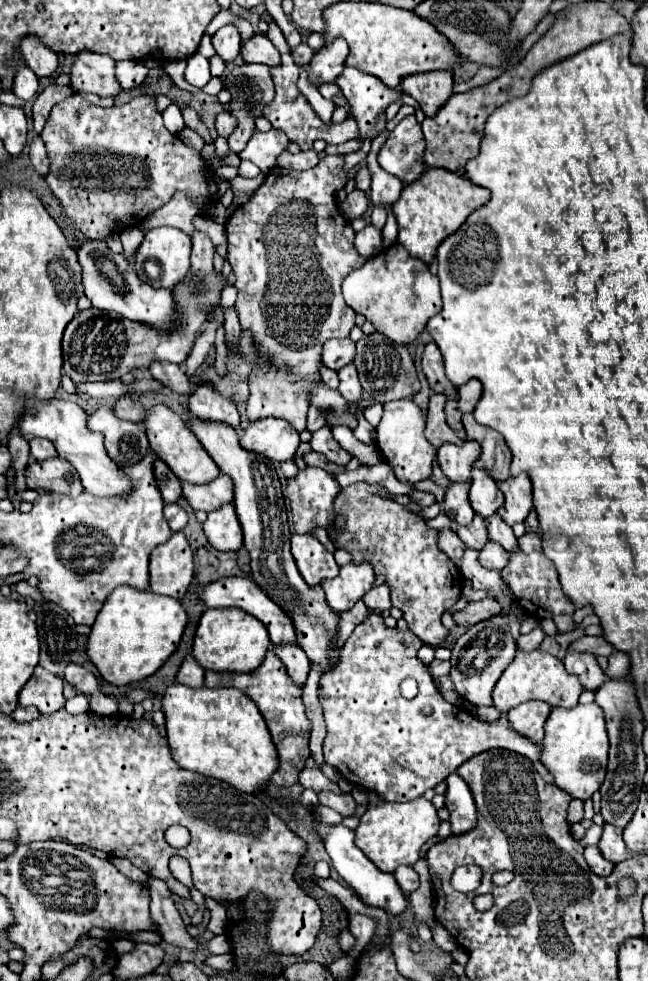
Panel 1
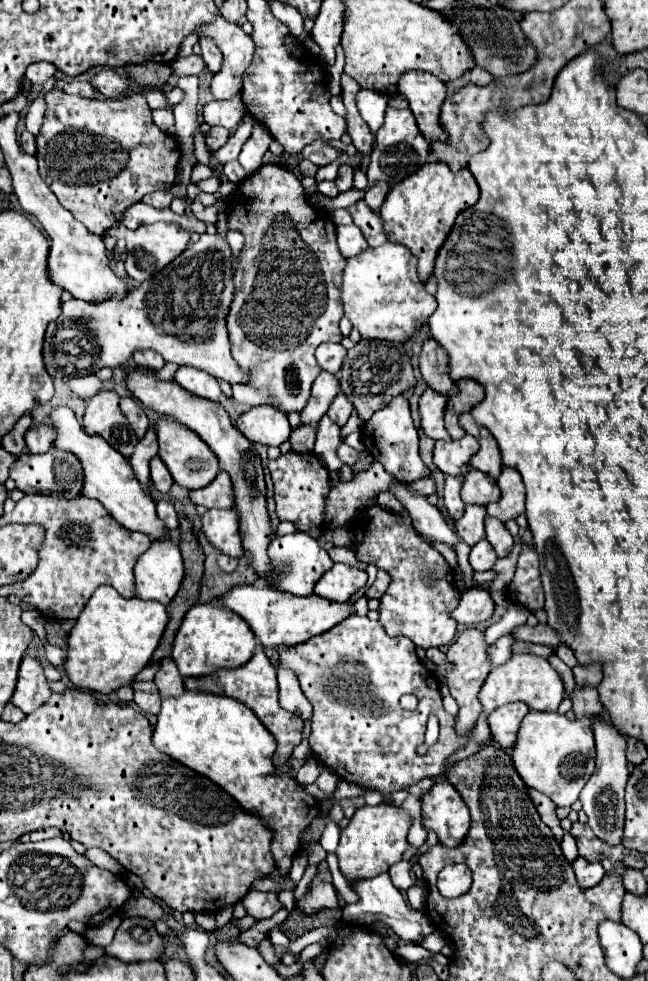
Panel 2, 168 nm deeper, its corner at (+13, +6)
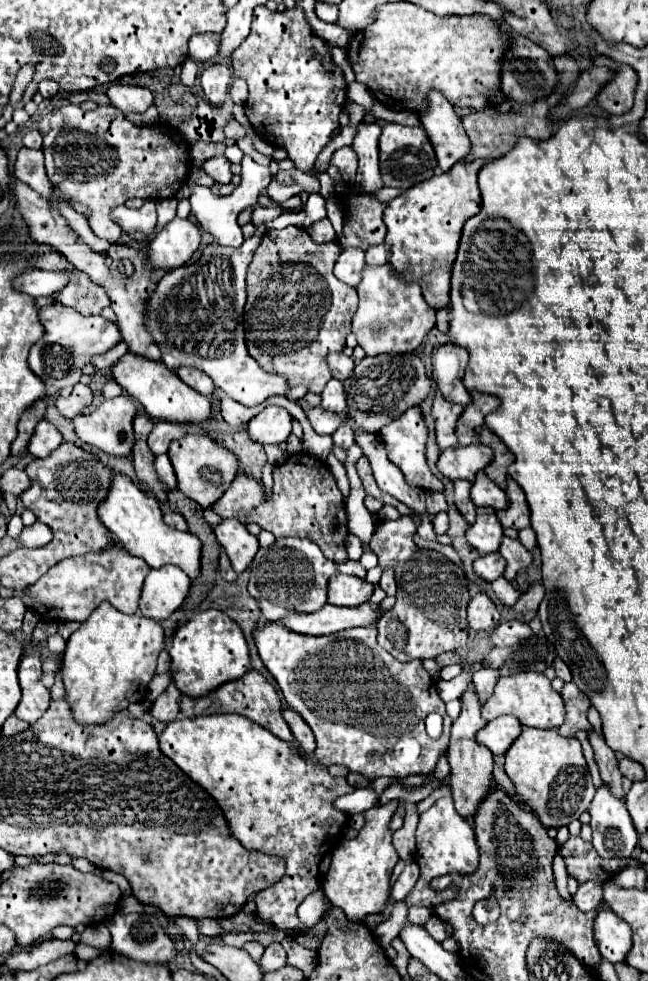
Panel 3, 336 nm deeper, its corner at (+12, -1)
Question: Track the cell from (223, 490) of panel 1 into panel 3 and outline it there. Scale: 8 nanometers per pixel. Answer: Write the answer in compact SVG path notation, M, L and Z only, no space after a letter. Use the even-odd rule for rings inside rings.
M308 453L292 455L273 470L272 495L266 495L266 489L260 481L240 473L228 491L212 505L212 509L222 519L238 519L240 523L258 523L262 529L270 531L274 537L308 537L320 545L322 553L334 561L348 561L346 537L348 537L348 517L342 501L342 493L336 485L334 475L328 465L318 457Z

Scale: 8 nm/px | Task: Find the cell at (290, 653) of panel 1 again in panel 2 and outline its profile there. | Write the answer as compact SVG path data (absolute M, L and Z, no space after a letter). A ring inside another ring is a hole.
M277 662L277 678L279 678L279 704L281 704L281 708L301 716L303 720L309 720L313 708L307 702L307 698L303 696L297 676L289 668L283 668Z

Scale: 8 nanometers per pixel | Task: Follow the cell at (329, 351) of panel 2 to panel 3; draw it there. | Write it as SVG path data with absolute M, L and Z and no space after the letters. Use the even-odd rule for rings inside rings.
M330 353L328 367L332 371L332 377L336 377L338 381L346 381L354 371L354 359L344 353Z

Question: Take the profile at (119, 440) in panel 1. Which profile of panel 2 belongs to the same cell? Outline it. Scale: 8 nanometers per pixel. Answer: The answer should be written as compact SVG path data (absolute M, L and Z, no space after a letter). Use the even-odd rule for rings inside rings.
M101 390L87 400L83 426L85 426L85 432L101 436L125 458L131 456L137 444L137 436L131 424L119 412L119 396L113 390Z

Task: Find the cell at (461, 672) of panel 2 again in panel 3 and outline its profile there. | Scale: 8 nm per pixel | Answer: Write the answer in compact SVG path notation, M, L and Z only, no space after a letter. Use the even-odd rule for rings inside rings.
M466 691L462 695L462 713L460 717L452 723L452 737L450 737L450 747L448 747L448 761L450 761L450 789L452 789L452 797L454 797L454 805L456 811L464 817L470 819L472 815L476 815L476 803L480 803L480 799L484 795L488 795L488 791L492 791L492 787L496 787L494 775L492 775L492 753L476 743L476 733L486 725L486 721L480 717L480 701L476 691Z

